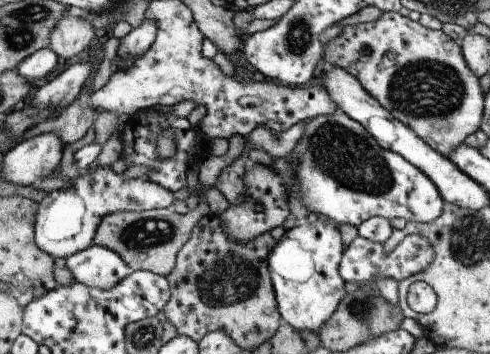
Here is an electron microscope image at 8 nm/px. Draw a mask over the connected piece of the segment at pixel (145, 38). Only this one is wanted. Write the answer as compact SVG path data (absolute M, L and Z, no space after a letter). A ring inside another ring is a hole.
M145 18L139 27L121 38L116 57L111 60L113 72L129 69L152 46L156 34L156 20Z

